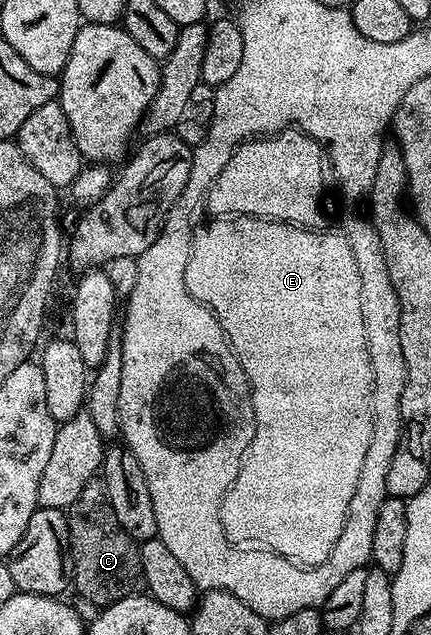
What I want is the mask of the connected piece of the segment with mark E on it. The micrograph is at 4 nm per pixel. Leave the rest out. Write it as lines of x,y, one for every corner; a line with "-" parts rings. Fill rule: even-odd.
213,217
202,229
198,228
194,232
191,255
187,259
185,272
187,291
216,315
225,332
225,340
239,359
249,380
249,389
253,393
255,435
247,447
245,458
241,461
235,483
231,483
221,500
221,522
225,538
238,547
268,549
270,553
285,557
294,563
325,561
327,555
331,555
337,542
337,534
343,531
351,495
355,495
355,483
359,483
359,470
367,456
367,447
371,447
373,372
371,359
367,355
359,267
355,263
351,243
345,238
344,232
325,232
302,229
301,226
289,225
286,221
268,221
266,217
-
301,533
317,533
313,537
313,545
301,545

